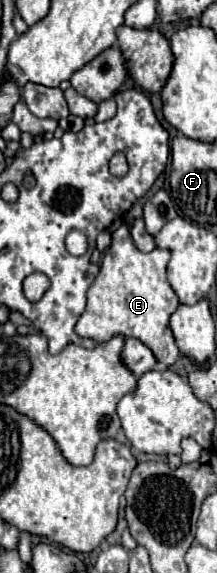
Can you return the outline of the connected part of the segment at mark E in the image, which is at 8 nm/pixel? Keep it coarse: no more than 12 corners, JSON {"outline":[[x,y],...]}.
{"outline":[[112,233],[76,323],[96,343],[136,337],[160,365],[180,349],[170,251]]}

